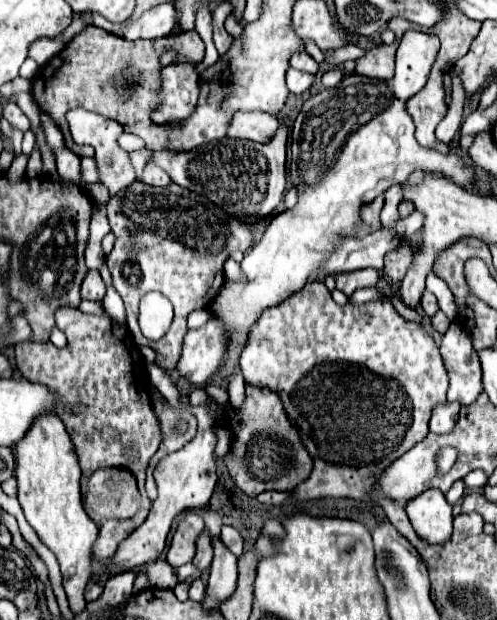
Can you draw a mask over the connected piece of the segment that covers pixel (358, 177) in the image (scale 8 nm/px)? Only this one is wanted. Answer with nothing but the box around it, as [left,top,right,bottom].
[211,31,475,371]

